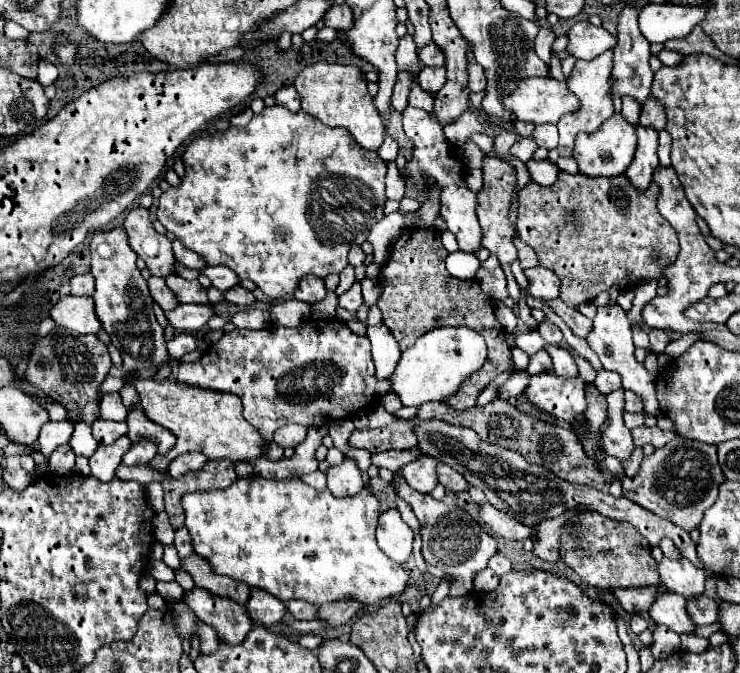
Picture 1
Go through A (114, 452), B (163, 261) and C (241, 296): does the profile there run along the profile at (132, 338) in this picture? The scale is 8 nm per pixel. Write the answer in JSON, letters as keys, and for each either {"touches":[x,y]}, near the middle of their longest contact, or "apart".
{"A":"apart","B":{"touches":[127,240]},"C":"apart"}

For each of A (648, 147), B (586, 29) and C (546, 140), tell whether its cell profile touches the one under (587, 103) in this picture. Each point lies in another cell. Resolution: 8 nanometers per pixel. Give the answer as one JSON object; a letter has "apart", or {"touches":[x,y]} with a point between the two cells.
{"A":"apart","B":{"touches":[596,57]},"C":{"touches":[558,135]}}

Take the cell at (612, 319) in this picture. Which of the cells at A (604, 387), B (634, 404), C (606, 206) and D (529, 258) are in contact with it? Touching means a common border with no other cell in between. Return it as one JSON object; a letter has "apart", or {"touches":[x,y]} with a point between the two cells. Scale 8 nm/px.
{"A":{"touches":[615,372]},"B":{"touches":[639,395]},"C":{"touches":[615,284]},"D":"apart"}

